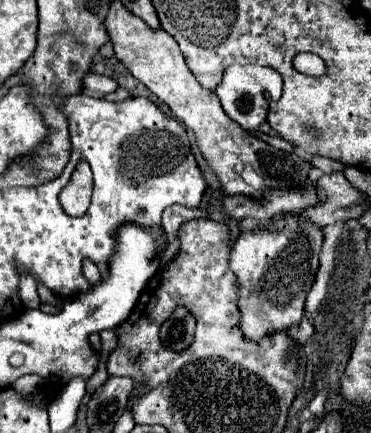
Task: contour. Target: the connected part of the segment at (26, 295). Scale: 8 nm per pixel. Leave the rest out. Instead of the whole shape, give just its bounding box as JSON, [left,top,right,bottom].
[18,274,40,308]

